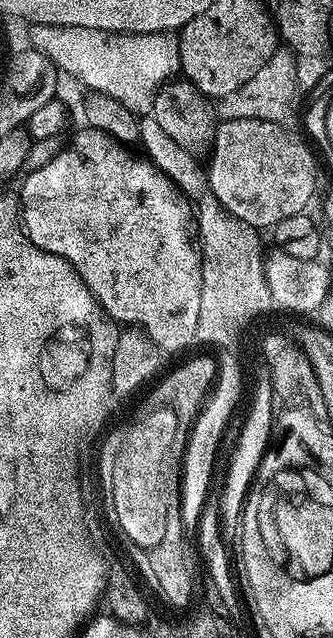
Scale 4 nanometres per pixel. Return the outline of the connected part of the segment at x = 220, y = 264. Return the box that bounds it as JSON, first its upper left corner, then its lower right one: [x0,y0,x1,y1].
[194,192,268,362]

